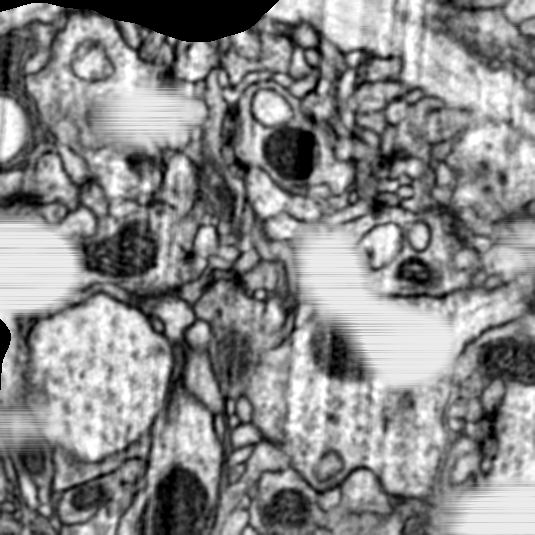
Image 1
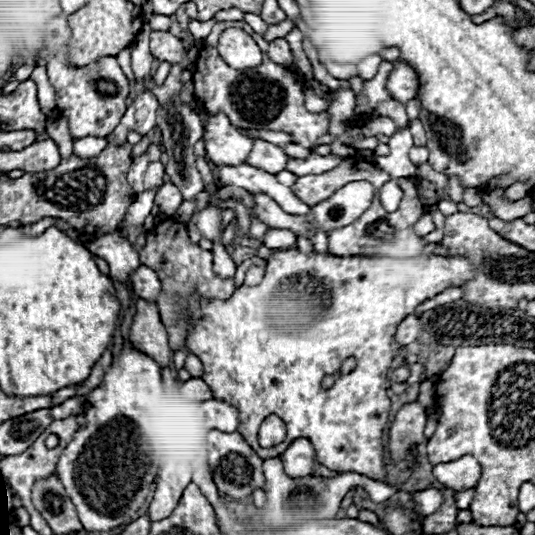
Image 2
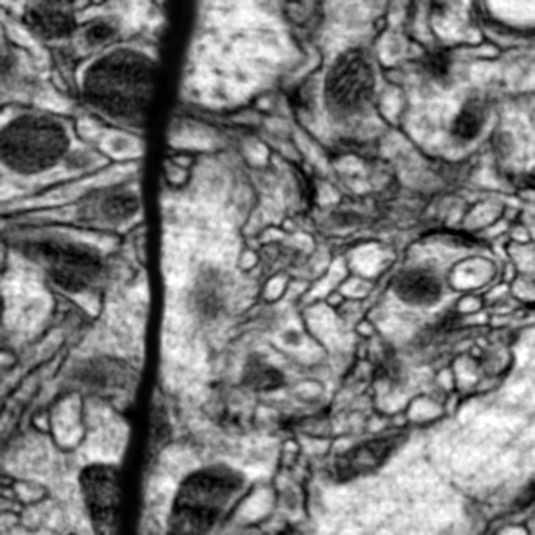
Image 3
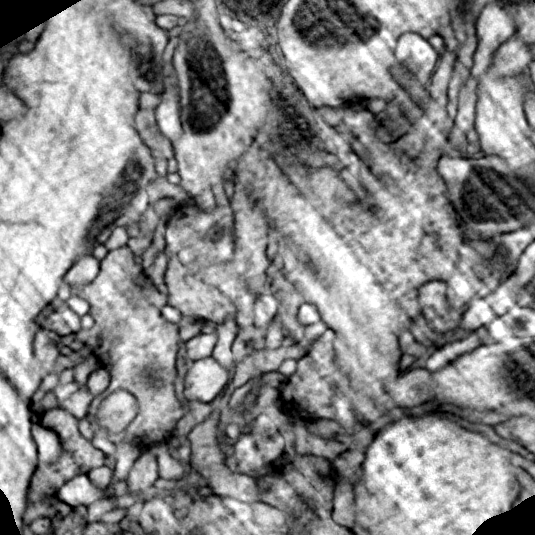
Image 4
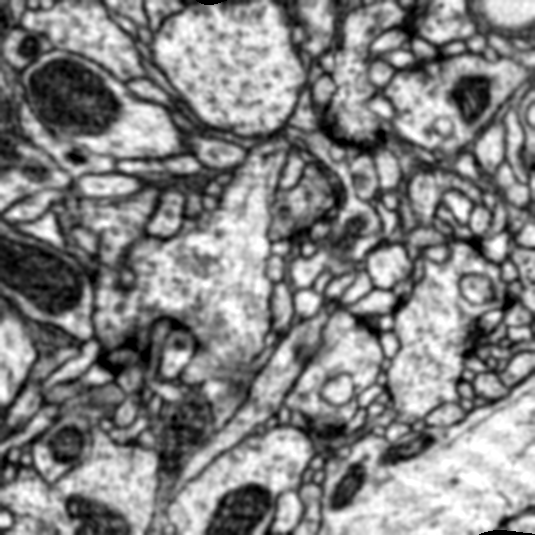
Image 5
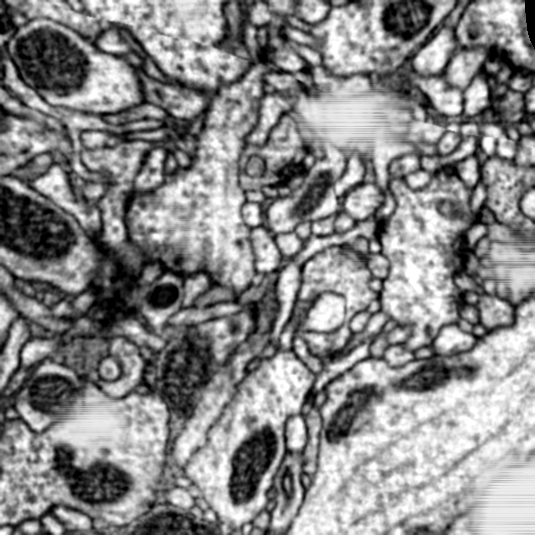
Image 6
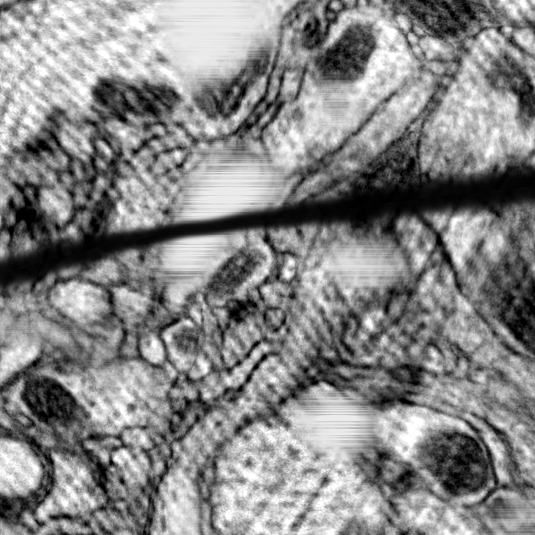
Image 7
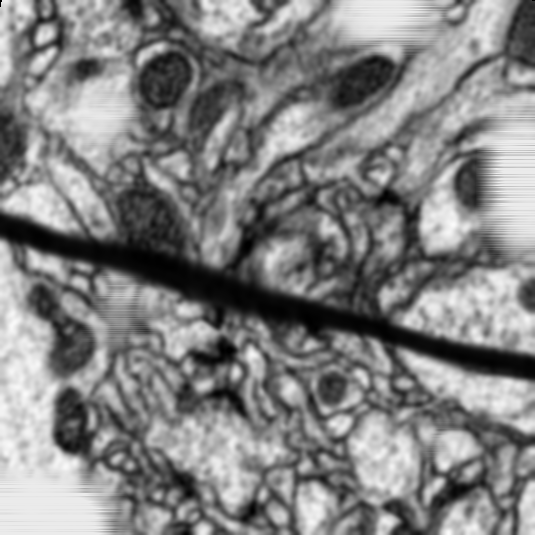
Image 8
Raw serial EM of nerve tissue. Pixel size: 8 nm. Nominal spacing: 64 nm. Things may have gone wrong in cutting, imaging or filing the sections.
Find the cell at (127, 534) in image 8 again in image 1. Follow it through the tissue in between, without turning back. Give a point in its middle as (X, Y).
(383, 70)

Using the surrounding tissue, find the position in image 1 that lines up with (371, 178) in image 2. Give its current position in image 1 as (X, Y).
(395, 219)

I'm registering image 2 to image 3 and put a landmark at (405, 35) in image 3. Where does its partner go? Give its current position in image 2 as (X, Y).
(28, 149)

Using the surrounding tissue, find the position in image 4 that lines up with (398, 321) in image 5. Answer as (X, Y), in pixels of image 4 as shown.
(174, 341)

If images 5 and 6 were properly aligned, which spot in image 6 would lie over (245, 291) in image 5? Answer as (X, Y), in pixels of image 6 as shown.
(229, 235)

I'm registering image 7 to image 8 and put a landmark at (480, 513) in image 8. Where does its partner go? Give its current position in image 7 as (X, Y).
(85, 500)

